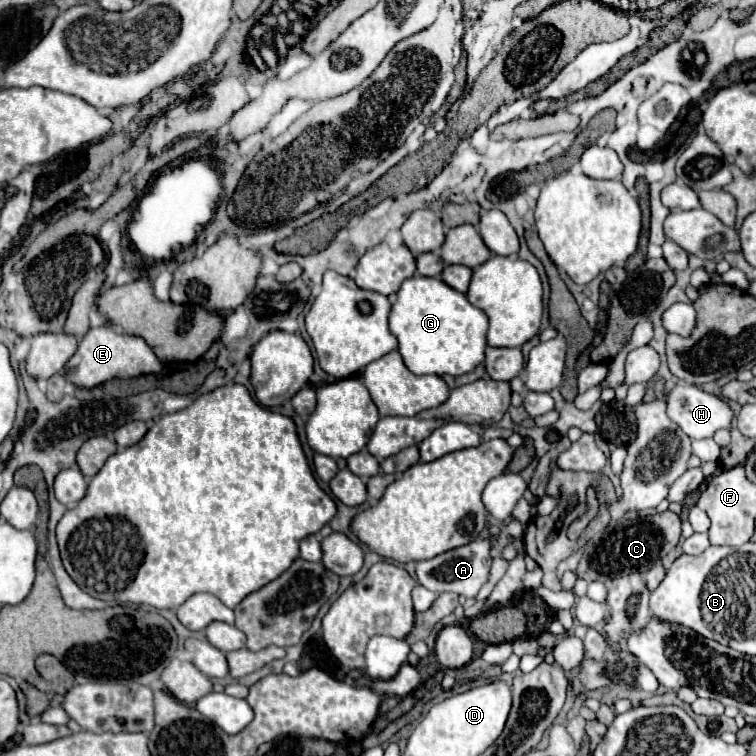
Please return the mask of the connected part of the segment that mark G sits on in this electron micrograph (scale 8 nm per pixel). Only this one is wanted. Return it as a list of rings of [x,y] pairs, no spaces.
[[[416,274],[404,280],[390,312],[390,330],[400,342],[398,352],[404,364],[414,374],[460,376],[484,362],[488,316],[442,278]]]

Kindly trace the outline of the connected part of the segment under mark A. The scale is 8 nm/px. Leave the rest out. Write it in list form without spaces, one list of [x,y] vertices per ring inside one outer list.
[[[474,540],[472,544],[448,550],[436,558],[416,562],[416,576],[422,586],[434,592],[456,592],[464,596],[476,596],[490,572],[490,548],[488,540]]]

